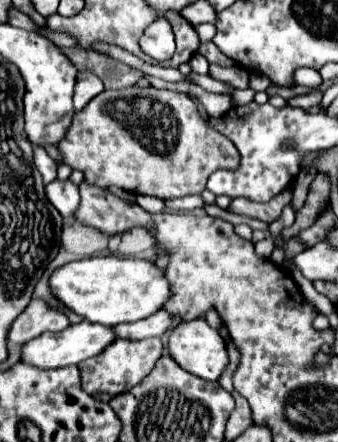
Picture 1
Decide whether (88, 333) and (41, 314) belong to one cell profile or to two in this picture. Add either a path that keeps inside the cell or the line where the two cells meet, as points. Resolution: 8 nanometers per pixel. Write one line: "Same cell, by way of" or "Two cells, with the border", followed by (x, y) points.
Two cells, with the border (24, 344), (46, 332), (63, 332), (70, 325)

